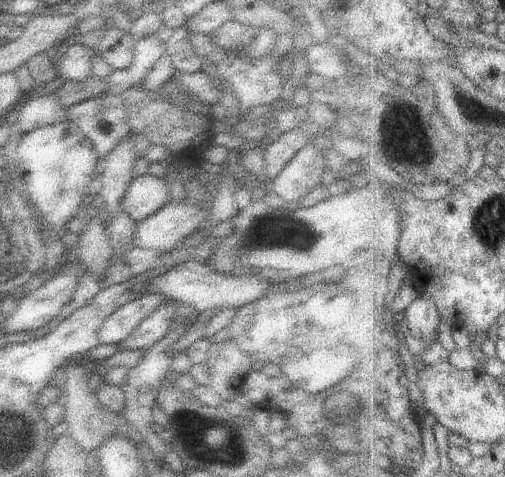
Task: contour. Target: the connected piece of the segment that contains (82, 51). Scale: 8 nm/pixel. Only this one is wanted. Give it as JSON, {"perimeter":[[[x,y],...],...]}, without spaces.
{"perimeter":[[[73,44],[62,49],[57,61],[58,76],[67,81],[81,82],[91,74],[94,60],[99,60],[96,49],[79,44]]]}

